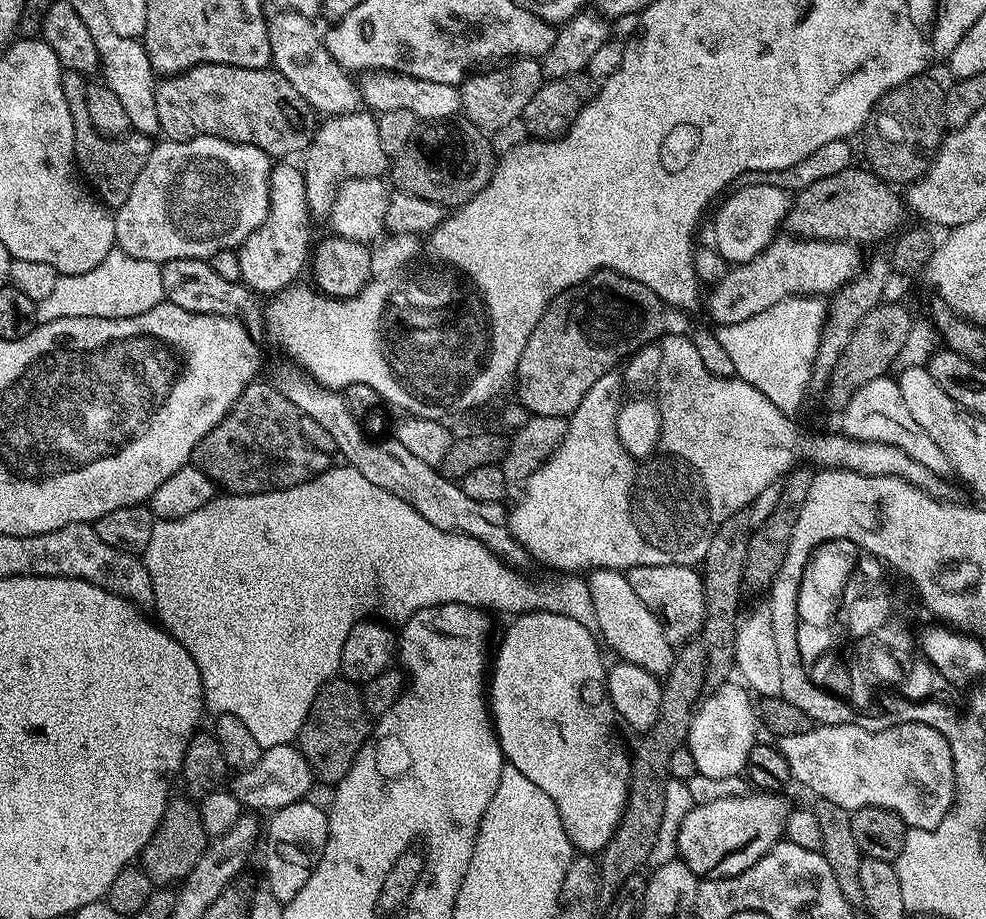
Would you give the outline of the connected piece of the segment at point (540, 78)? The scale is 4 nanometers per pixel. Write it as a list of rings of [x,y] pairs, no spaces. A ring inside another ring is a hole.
[[[516,58],[493,68],[496,68],[493,72],[477,71],[459,85],[463,119],[485,134],[493,134],[499,128],[508,128],[515,120],[517,123],[523,117],[526,102],[538,94],[540,85],[546,80],[541,61],[536,58]],[[504,66],[505,68],[500,68]]]

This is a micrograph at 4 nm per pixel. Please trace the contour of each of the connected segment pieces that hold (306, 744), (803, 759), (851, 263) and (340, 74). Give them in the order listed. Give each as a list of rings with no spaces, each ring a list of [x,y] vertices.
[[[333,678],[327,684],[323,684],[306,714],[306,722],[302,726],[298,737],[300,753],[306,758],[306,762],[312,767],[313,777],[329,786],[339,784],[342,778],[350,770],[350,766],[356,761],[358,750],[367,742],[370,735],[370,717],[364,705],[363,691],[355,683],[345,678]]]
[[[904,720],[899,723],[900,724],[889,723],[887,726],[875,730],[863,728],[862,726],[854,726],[853,724],[821,724],[812,727],[810,730],[806,730],[806,734],[790,734],[789,736],[779,737],[778,747],[782,754],[782,758],[786,758],[786,766],[790,766],[792,780],[795,781],[795,783],[800,783],[804,788],[809,788],[814,794],[813,797],[825,800],[826,802],[834,802],[834,806],[842,806],[851,813],[857,812],[859,808],[885,808],[901,816],[909,829],[920,830],[925,827],[924,812],[943,814],[949,812],[952,805],[956,803],[954,758],[950,754],[952,742],[946,739],[941,732],[934,730],[934,726],[930,726],[929,724],[920,724],[918,721],[914,720]]]
[[[791,234],[777,238],[745,264],[729,267],[708,296],[708,316],[713,325],[727,326],[746,322],[762,310],[770,310],[790,296],[831,297],[856,277],[862,267],[855,243],[846,240],[801,240]]]
[[[279,12],[273,17],[268,28],[273,69],[280,72],[290,82],[290,86],[311,105],[313,111],[321,115],[344,115],[359,111],[363,105],[359,87],[354,80],[350,80],[351,75],[329,54],[322,34],[315,26],[316,22],[293,12]]]

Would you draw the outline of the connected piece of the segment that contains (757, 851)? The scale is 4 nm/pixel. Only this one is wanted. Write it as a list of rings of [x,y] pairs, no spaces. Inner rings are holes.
[[[753,791],[751,794],[722,798],[708,804],[698,804],[682,818],[678,830],[679,859],[695,876],[710,876],[720,880],[750,870],[775,844],[781,843],[790,804],[775,792]]]

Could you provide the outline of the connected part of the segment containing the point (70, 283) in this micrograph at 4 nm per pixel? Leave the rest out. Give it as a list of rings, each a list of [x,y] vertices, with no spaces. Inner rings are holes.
[[[113,250],[86,274],[61,276],[54,282],[52,293],[36,301],[39,323],[54,322],[58,318],[134,318],[146,314],[164,300],[161,265],[134,258],[130,254]]]

